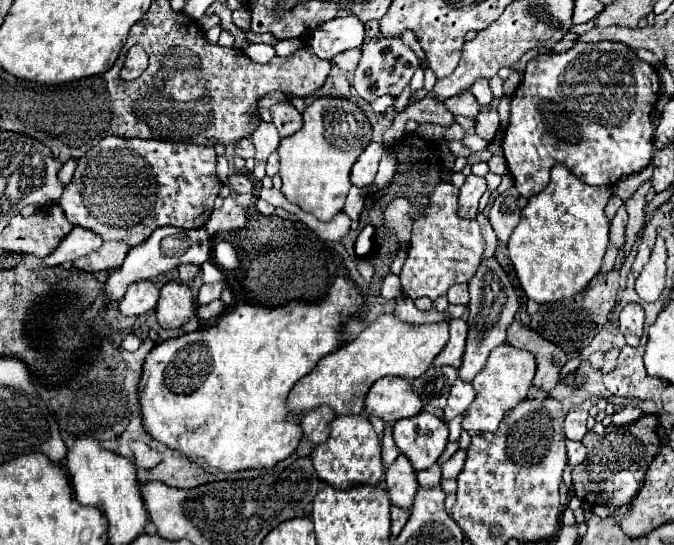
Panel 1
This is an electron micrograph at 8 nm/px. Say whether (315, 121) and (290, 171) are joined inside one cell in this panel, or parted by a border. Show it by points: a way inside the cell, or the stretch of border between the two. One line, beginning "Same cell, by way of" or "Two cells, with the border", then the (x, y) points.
Same cell, by way of (302, 146)

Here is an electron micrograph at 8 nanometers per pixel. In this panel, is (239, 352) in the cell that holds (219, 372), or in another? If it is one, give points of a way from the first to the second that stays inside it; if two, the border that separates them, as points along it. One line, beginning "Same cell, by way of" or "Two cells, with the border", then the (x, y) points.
Same cell, by way of (230, 365)

